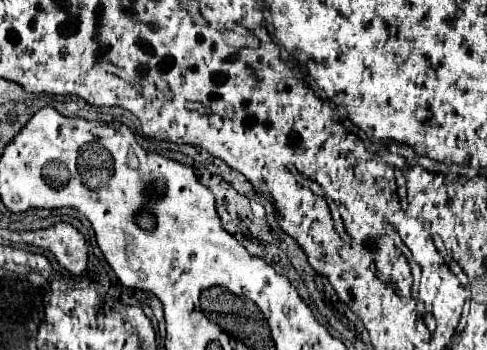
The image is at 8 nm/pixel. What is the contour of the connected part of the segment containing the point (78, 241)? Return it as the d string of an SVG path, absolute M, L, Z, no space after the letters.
M55 224L45 230L29 232L29 244L49 250L55 260L71 274L81 274L87 266L85 238L71 224Z

